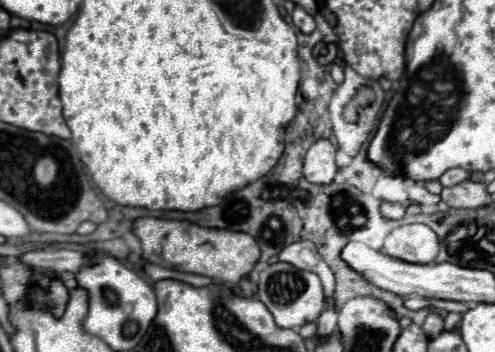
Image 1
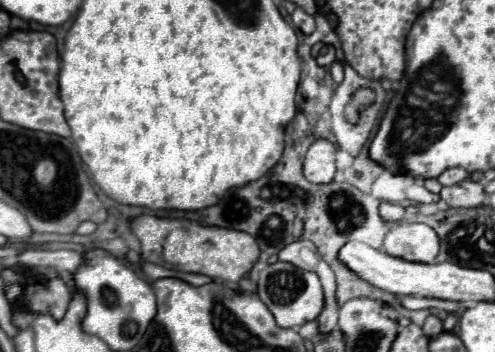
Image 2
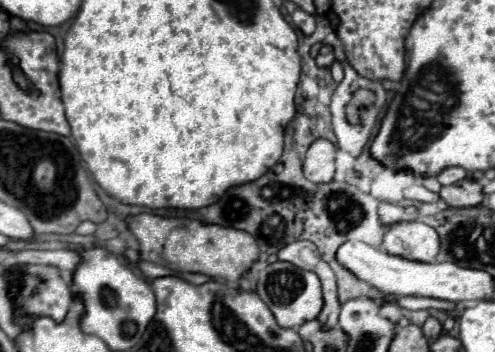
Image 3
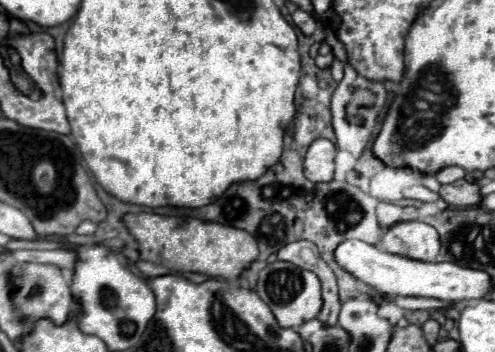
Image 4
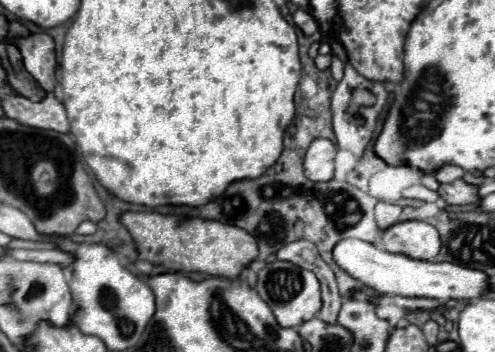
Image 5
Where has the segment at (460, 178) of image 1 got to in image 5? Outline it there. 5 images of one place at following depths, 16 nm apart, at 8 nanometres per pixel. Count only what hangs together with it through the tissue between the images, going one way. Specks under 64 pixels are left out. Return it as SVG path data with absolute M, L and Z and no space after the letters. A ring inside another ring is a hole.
M442 166L438 172L434 172L434 176L440 184L450 184L450 182L462 178L464 170L460 166Z

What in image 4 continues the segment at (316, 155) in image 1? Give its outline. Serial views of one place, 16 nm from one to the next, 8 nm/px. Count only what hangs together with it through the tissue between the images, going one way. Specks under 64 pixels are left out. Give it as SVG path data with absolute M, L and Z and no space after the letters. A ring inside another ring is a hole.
M314 140L304 158L304 176L310 182L330 182L334 178L334 156L336 146L330 140Z

